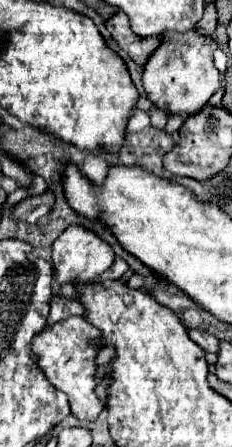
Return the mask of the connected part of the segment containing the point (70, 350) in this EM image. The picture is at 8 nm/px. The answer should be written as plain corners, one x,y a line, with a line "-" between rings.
71,316
67,320
61,320
53,324
51,328
45,328
39,336
35,336
31,342
31,350
39,356
39,368
45,372
47,380
61,392
69,396
71,414
79,420
95,422
105,408
105,402
95,394
95,374
97,374
97,354
103,348
101,344
101,332
93,328
85,318

